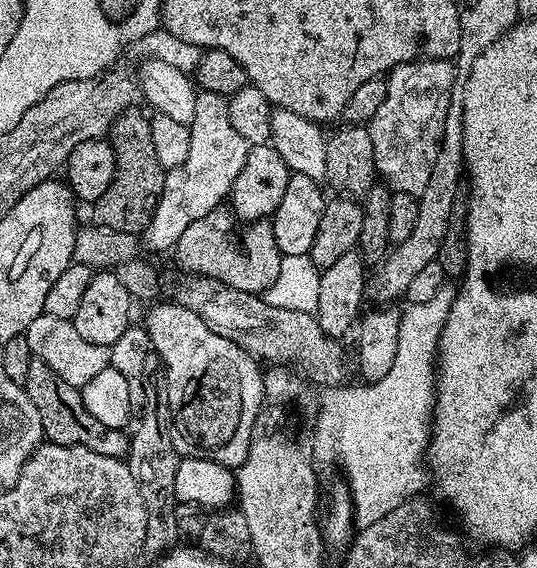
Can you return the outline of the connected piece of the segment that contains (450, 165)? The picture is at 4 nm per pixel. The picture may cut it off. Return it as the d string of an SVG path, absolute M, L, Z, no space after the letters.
M453 97L450 108L446 112L446 124L442 132L442 144L438 148L438 160L434 160L434 172L430 172L430 180L426 184L424 191L418 195L420 203L418 204L418 221L414 223L414 229L411 230L407 240L402 240L402 244L392 246L390 253L379 265L375 267L376 275L371 275L370 281L366 286L366 294L369 299L372 298L376 304L392 304L397 300L403 299L408 293L410 284L414 281L414 276L426 264L436 261L438 248L442 248L442 240L446 240L446 232L450 224L450 212L454 212L454 204L458 201L456 194L460 190L460 178L465 177L466 167L464 164L464 99L463 97Z

